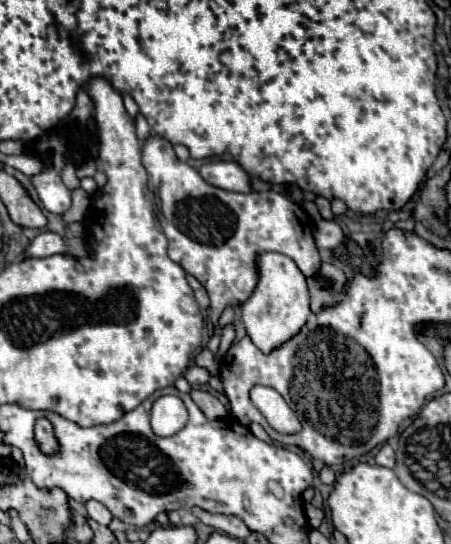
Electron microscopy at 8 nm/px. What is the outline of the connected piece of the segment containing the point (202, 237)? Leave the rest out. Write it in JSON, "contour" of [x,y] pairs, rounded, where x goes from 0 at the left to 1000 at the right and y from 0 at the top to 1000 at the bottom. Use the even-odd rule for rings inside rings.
{"contour":[[[333,250],[319,261],[315,301],[328,313],[333,331],[350,346],[350,364],[355,364],[350,404],[373,438],[373,471],[457,529],[466,544],[466,570],[470,570],[475,592],[488,585],[501,563],[532,563],[554,548],[554,540],[563,537],[572,522],[568,478],[585,463],[634,467],[639,474],[656,482],[656,489],[678,511],[705,500],[705,489],[714,478],[710,478],[710,467],[705,467],[705,456],[692,434],[692,408],[683,404],[674,386],[661,375],[643,371],[634,360],[608,349],[537,357],[537,353],[506,353],[506,349],[479,346],[452,335],[439,313],[430,313],[421,301],[399,298],[381,276],[381,265],[355,250]]]}

